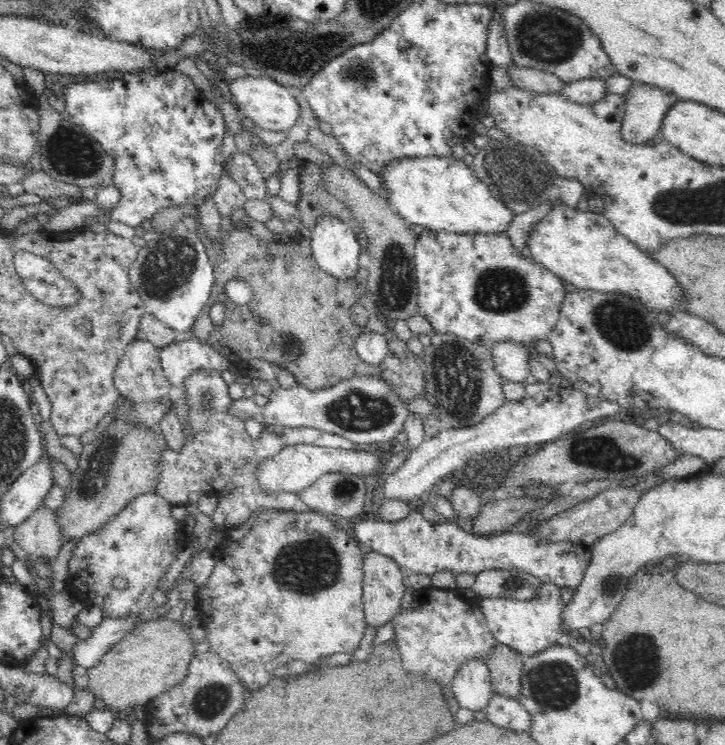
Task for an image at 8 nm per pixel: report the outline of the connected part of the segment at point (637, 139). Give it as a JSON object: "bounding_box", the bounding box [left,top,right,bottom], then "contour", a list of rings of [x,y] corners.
{"bounding_box":[621,82,680,145],"contour":[[[634,82],[631,92],[624,95],[626,99],[626,114],[624,114],[623,125],[621,128],[624,142],[634,145],[646,145],[658,134],[662,128],[664,115],[667,110],[675,103],[680,101],[673,93],[668,93],[643,83]]]}

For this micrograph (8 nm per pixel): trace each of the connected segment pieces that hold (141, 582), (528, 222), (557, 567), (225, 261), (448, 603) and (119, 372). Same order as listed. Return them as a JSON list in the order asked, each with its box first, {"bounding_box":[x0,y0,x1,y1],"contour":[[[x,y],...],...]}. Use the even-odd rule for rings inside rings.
[{"bounding_box":[65,492,189,617],"contour":[[[149,492],[128,502],[110,522],[77,542],[69,563],[65,588],[83,606],[103,607],[104,617],[138,615],[152,601],[160,578],[176,559],[178,550],[189,541],[187,533],[172,517],[173,505]]]},{"bounding_box":[506,200,552,255],"contour":[[[548,200],[541,202],[528,212],[514,216],[506,234],[510,237],[510,241],[518,253],[530,255],[529,246],[527,246],[529,235],[532,234],[537,222],[544,218],[550,210],[552,210],[552,201]]]},{"bounding_box":[355,510,591,592],"contour":[[[411,510],[406,518],[398,522],[388,522],[382,518],[378,521],[372,518],[357,520],[355,534],[363,548],[391,558],[400,569],[428,577],[441,571],[458,575],[462,572],[478,574],[482,570],[516,569],[534,575],[543,583],[562,588],[567,586],[575,592],[591,559],[588,545],[581,547],[571,542],[543,542],[532,530],[528,533],[475,535],[465,532],[452,518],[442,523],[430,522],[420,510]]]},{"bounding_box":[193,225,426,402],"contour":[[[235,225],[235,229],[233,232],[224,232],[224,230],[220,229],[220,237],[217,238],[217,245],[212,241],[212,239],[208,239],[207,236],[202,236],[200,233],[198,233],[198,237],[201,238],[201,241],[204,243],[205,251],[207,252],[207,255],[209,256],[209,261],[211,262],[211,265],[214,267],[214,276],[215,276],[215,283],[211,290],[211,296],[210,300],[207,302],[208,307],[211,307],[214,303],[224,303],[224,322],[222,326],[214,326],[212,324],[212,321],[210,320],[209,315],[209,309],[204,308],[202,309],[202,312],[198,315],[198,318],[196,319],[196,322],[193,324],[193,332],[195,334],[195,341],[202,342],[204,344],[210,345],[215,351],[218,351],[220,354],[223,354],[224,356],[229,356],[230,360],[233,363],[237,363],[240,366],[240,370],[242,370],[243,365],[248,365],[254,358],[261,358],[262,360],[265,360],[266,362],[270,362],[271,364],[274,364],[277,369],[279,367],[285,368],[292,374],[292,376],[295,376],[295,379],[297,380],[296,384],[300,384],[304,387],[306,387],[308,390],[322,390],[322,388],[330,388],[330,386],[334,386],[334,384],[338,384],[338,382],[342,382],[342,380],[350,380],[352,376],[379,376],[382,380],[385,380],[389,386],[393,386],[396,390],[396,394],[404,401],[404,402],[410,402],[411,400],[414,400],[414,398],[418,398],[418,396],[423,396],[425,394],[425,378],[426,375],[424,375],[424,363],[423,363],[423,357],[422,355],[416,355],[408,349],[406,346],[406,341],[402,341],[398,339],[398,336],[396,333],[394,333],[393,330],[391,330],[392,336],[388,336],[388,328],[384,326],[384,332],[386,340],[388,341],[388,350],[386,358],[381,362],[380,365],[371,365],[367,362],[364,362],[359,356],[358,353],[355,351],[355,340],[357,339],[357,336],[360,333],[372,331],[372,328],[374,328],[374,324],[372,322],[378,322],[380,326],[382,326],[382,322],[380,320],[372,320],[370,318],[370,324],[368,326],[360,326],[358,324],[354,323],[354,320],[350,318],[350,308],[356,304],[356,302],[360,302],[360,298],[362,298],[363,295],[368,294],[368,290],[366,289],[366,285],[364,284],[357,284],[356,280],[353,278],[347,278],[347,279],[337,279],[334,278],[332,275],[329,275],[326,271],[322,270],[319,267],[319,264],[314,260],[314,255],[311,249],[311,239],[310,238],[298,238],[298,240],[292,240],[292,242],[288,241],[287,243],[284,243],[280,241],[280,239],[275,238],[275,240],[270,242],[265,242],[260,240],[260,238],[257,238],[256,236],[253,236],[252,234],[249,234],[248,232],[245,232],[244,230],[241,230],[238,228],[238,226]],[[266,252],[271,253],[271,257],[266,258]],[[230,280],[244,280],[250,287],[252,292],[252,298],[251,301],[245,305],[236,305],[236,303],[232,303],[228,297],[226,297],[224,287],[227,282],[230,282]]]},{"bounding_box":[392,586,497,688],"contour":[[[431,586],[423,588],[422,591],[414,590],[410,608],[401,607],[400,612],[393,618],[394,634],[392,639],[399,648],[404,668],[416,676],[428,676],[428,680],[434,680],[446,688],[448,684],[452,684],[454,674],[460,670],[460,666],[464,662],[474,660],[474,658],[481,658],[487,662],[497,641],[479,609],[480,605],[477,599],[466,598],[456,588],[441,589]]]},{"bounding_box":[113,337,172,404],"contour":[[[138,337],[127,346],[126,352],[115,370],[113,381],[118,392],[128,403],[144,404],[144,402],[160,401],[168,398],[172,384],[170,384],[161,367],[160,350],[160,347],[154,346],[142,337]]]}]

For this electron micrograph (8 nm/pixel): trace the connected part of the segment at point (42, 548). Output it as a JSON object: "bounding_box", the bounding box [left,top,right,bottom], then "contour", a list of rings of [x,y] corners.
{"bounding_box":[14,505,63,562],"contour":[[[41,505],[22,524],[14,527],[14,539],[34,557],[48,562],[55,559],[63,545],[58,515]]]}

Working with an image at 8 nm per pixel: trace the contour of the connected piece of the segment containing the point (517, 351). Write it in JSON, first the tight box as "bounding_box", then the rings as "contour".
{"bounding_box":[490,340,533,384],"contour":[[[504,340],[504,342],[496,342],[490,350],[496,371],[503,380],[523,384],[531,380],[529,358],[530,352],[533,351],[532,347]]]}

